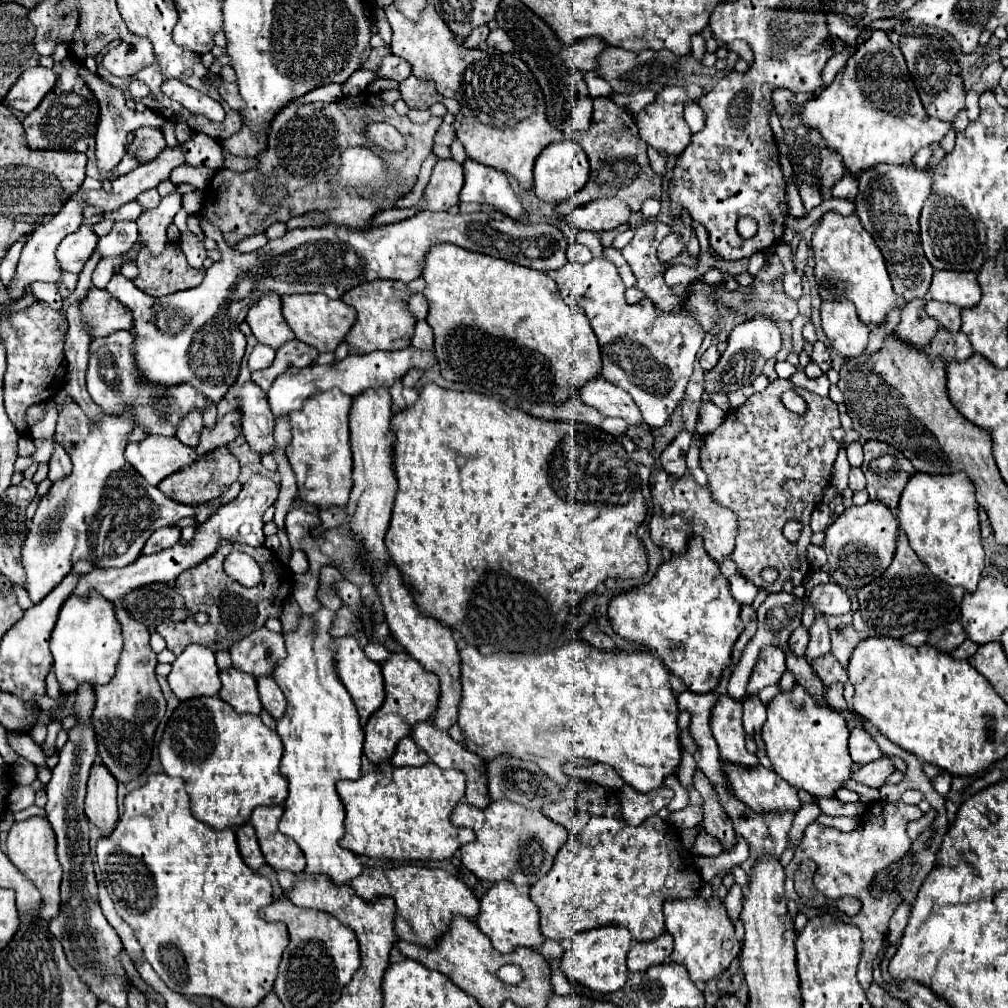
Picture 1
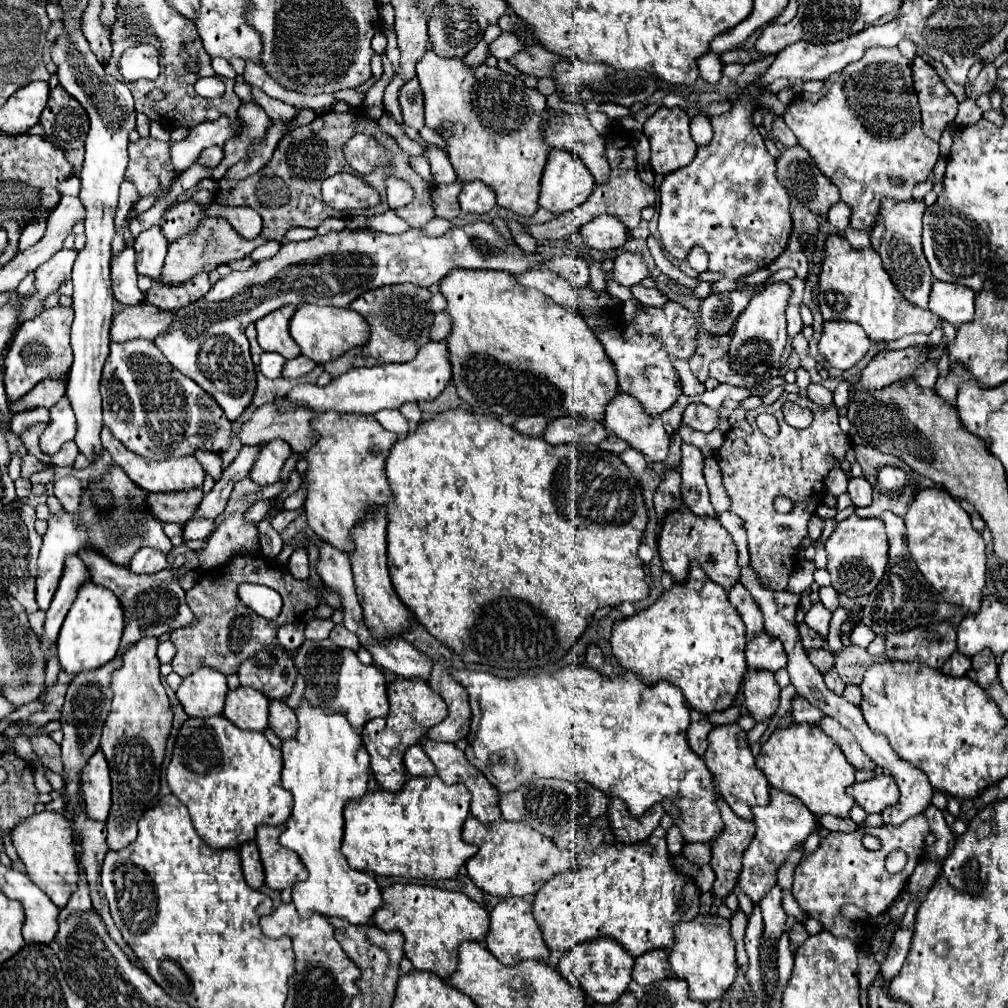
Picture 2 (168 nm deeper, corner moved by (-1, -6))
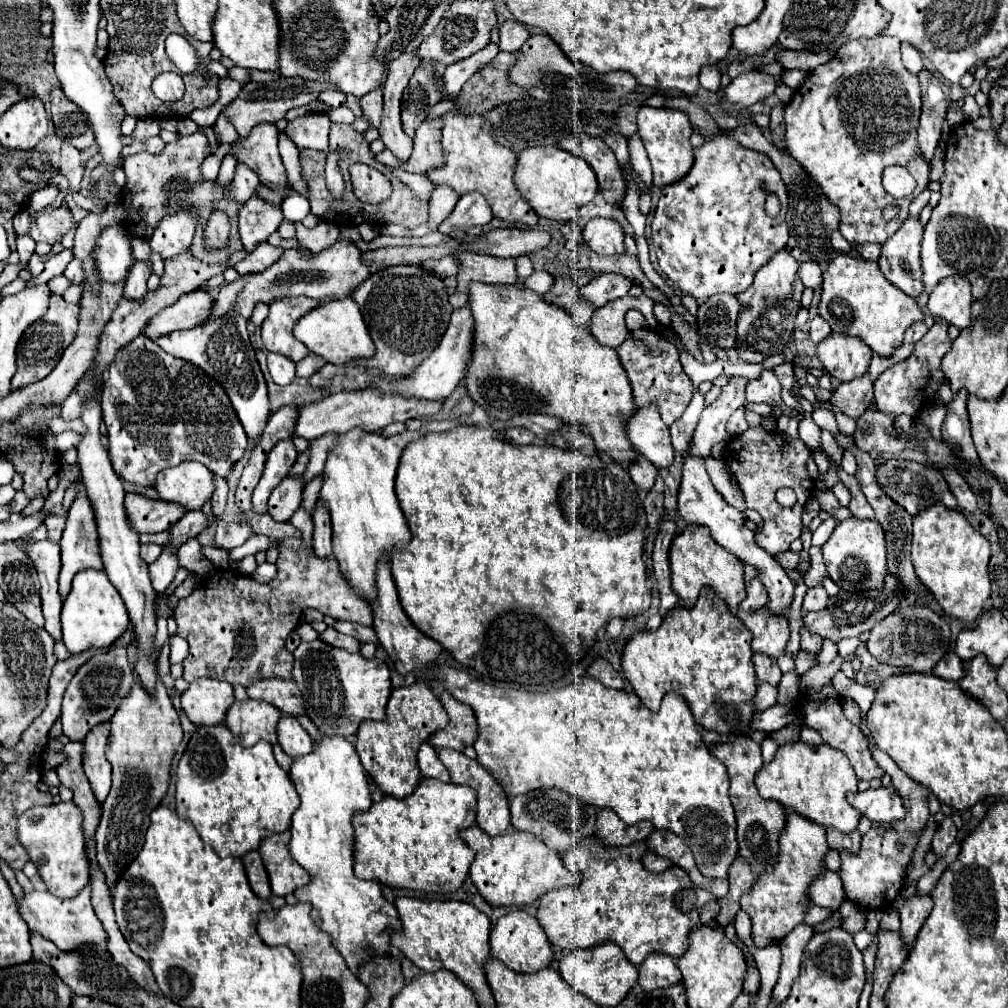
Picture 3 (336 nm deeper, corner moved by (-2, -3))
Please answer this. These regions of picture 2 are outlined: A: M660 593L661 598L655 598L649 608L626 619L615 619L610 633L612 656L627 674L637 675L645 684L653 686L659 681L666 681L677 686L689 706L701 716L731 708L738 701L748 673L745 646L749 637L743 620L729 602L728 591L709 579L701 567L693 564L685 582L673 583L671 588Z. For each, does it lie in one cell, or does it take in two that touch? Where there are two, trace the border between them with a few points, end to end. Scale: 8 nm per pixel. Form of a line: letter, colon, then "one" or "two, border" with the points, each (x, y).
A: one

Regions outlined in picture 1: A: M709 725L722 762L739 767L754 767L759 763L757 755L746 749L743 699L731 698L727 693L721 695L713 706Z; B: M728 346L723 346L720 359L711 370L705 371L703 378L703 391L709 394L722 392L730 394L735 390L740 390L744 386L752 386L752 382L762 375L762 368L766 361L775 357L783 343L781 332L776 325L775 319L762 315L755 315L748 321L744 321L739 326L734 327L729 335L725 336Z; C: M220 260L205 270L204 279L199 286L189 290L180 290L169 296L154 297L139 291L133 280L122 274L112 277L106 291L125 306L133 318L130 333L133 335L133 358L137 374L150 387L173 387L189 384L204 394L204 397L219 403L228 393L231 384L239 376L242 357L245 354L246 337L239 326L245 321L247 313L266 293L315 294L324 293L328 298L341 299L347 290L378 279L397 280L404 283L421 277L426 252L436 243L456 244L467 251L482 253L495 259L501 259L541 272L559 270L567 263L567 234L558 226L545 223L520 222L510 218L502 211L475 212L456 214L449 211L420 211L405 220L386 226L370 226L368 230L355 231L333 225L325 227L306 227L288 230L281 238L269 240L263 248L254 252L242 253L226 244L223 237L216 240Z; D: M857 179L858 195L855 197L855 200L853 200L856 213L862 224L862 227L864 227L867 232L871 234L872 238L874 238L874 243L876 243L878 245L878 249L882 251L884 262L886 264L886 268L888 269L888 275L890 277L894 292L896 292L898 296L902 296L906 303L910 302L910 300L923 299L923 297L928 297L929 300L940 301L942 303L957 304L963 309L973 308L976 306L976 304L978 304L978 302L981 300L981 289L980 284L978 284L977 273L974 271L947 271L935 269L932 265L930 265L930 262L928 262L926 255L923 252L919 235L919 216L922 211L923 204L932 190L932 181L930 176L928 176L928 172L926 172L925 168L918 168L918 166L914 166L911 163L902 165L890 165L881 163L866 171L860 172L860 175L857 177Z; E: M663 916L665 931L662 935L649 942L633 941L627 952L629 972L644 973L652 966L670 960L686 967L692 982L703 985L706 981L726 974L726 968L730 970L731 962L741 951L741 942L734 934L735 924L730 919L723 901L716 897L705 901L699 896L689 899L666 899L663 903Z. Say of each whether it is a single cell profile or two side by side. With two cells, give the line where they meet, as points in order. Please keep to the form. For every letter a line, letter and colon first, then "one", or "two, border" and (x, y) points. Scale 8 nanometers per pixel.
A: one
B: one
C: one
D: two, border (935, 269), (932, 272), (931, 282), (926, 293), (927, 296)
E: two, border (664, 931), (669, 933), (673, 942), (669, 956), (670, 959)

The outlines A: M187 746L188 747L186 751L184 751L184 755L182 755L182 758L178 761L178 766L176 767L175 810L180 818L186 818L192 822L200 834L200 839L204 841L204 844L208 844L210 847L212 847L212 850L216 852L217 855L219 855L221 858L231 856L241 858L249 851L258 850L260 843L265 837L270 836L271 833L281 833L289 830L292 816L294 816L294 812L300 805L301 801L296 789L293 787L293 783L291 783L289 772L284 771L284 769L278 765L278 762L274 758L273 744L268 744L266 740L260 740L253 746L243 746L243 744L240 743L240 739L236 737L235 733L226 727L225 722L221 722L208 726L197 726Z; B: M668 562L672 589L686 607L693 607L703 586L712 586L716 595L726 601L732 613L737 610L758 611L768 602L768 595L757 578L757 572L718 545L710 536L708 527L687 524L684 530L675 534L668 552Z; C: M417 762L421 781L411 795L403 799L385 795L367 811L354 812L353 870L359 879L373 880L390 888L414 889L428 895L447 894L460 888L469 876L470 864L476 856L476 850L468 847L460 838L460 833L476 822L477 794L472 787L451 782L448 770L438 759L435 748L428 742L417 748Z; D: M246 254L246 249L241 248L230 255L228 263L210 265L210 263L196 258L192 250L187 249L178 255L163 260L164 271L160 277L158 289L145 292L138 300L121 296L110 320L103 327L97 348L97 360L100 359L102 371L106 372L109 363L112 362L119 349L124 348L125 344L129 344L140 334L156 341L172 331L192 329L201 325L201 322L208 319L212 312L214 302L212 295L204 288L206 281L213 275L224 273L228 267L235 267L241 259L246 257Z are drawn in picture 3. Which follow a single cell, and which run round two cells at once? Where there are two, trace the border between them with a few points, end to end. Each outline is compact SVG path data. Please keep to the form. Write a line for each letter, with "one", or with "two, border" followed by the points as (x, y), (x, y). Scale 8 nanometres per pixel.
A: one
B: two, border (744, 565), (742, 567), (744, 597), (736, 605), (737, 609)
C: two, border (421, 778), (432, 777), (444, 782), (450, 782)
D: two, border (203, 287), (182, 294), (169, 305), (162, 308), (140, 328), (141, 333)

